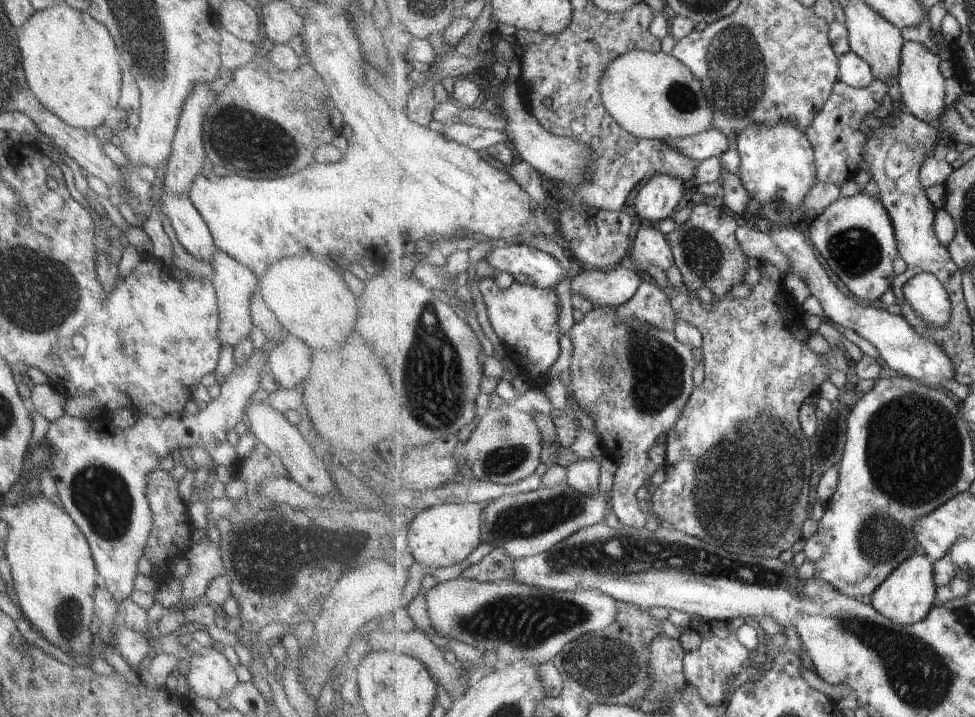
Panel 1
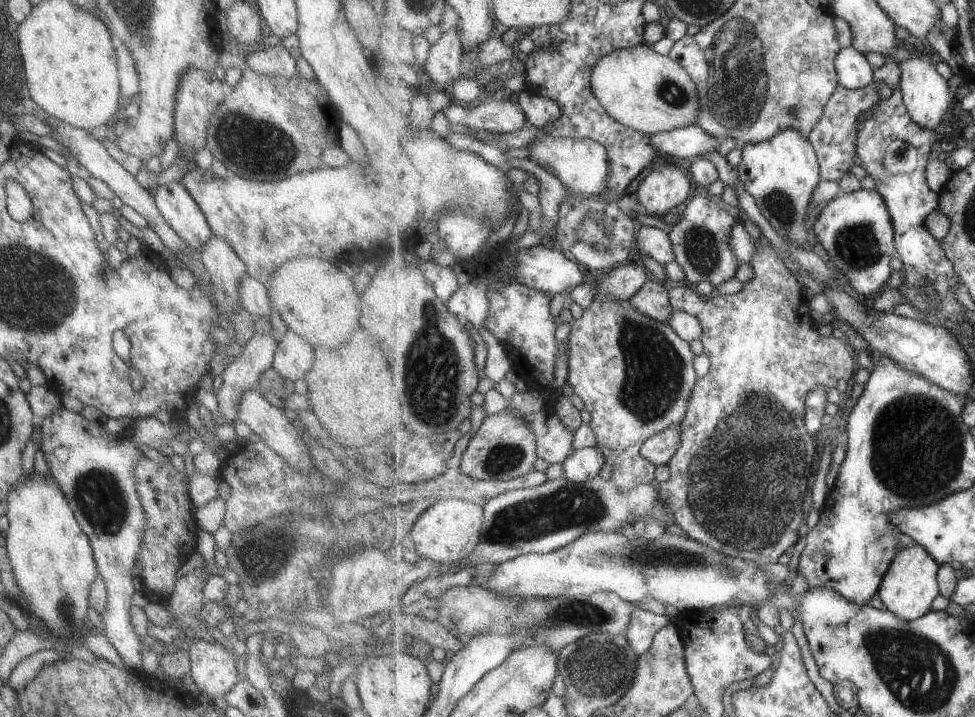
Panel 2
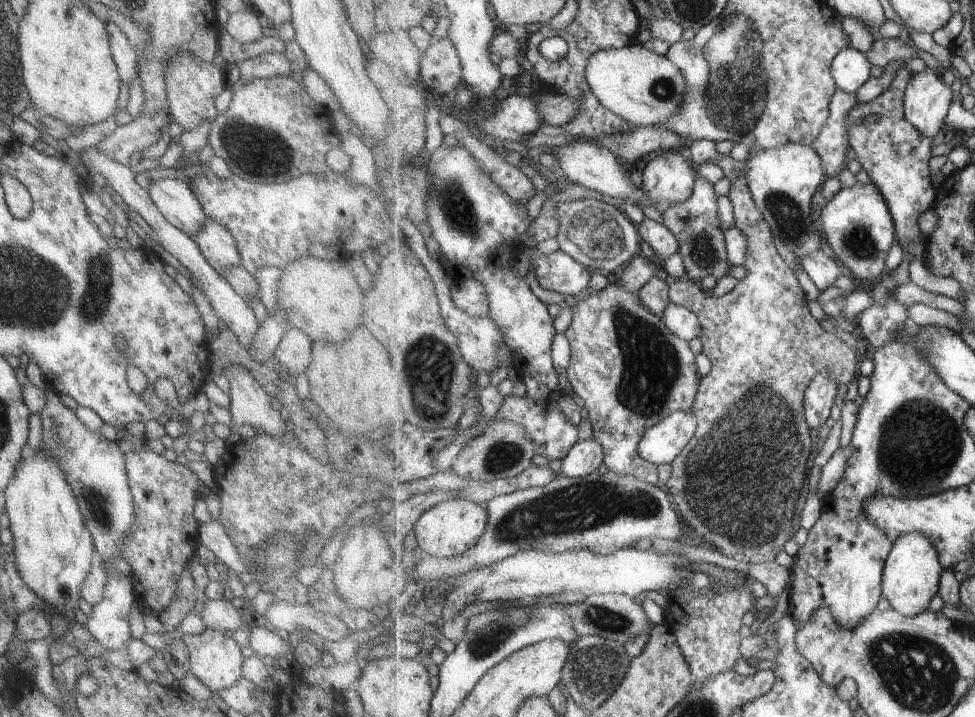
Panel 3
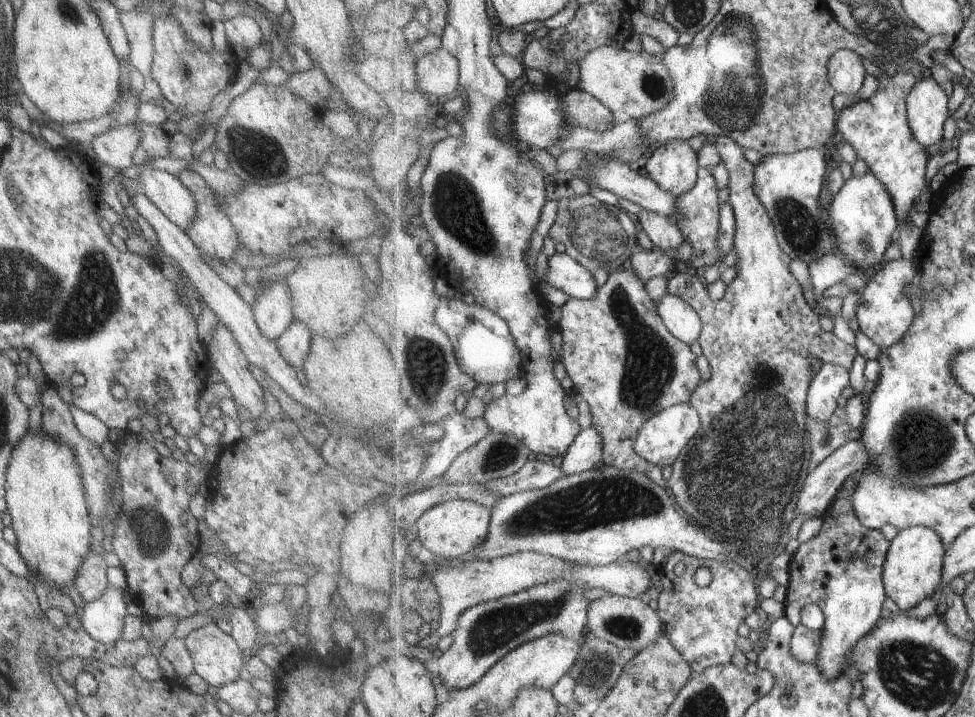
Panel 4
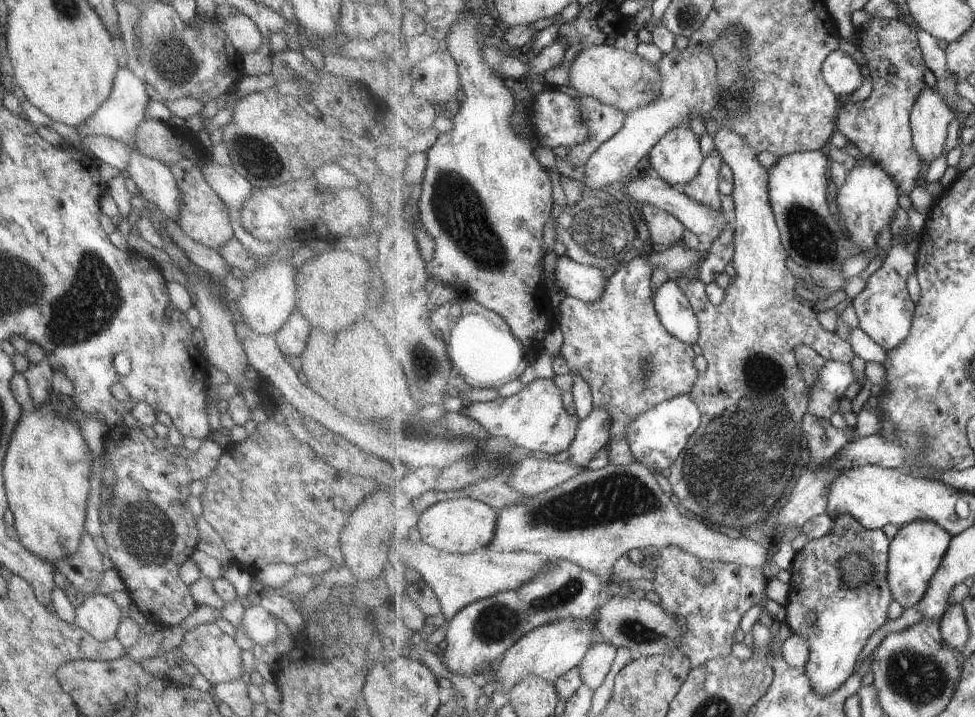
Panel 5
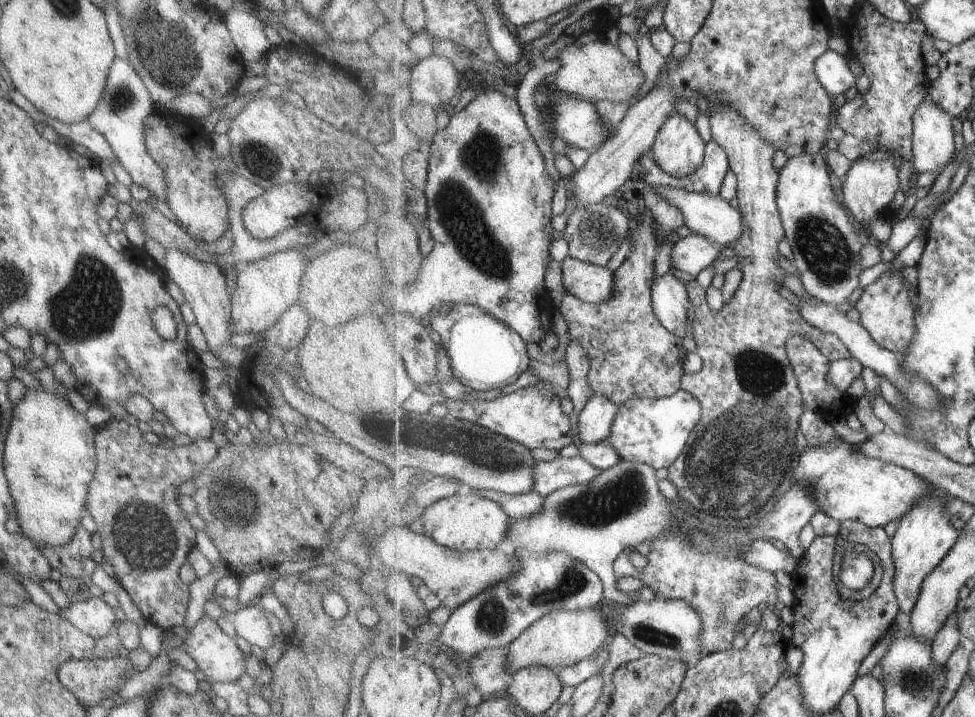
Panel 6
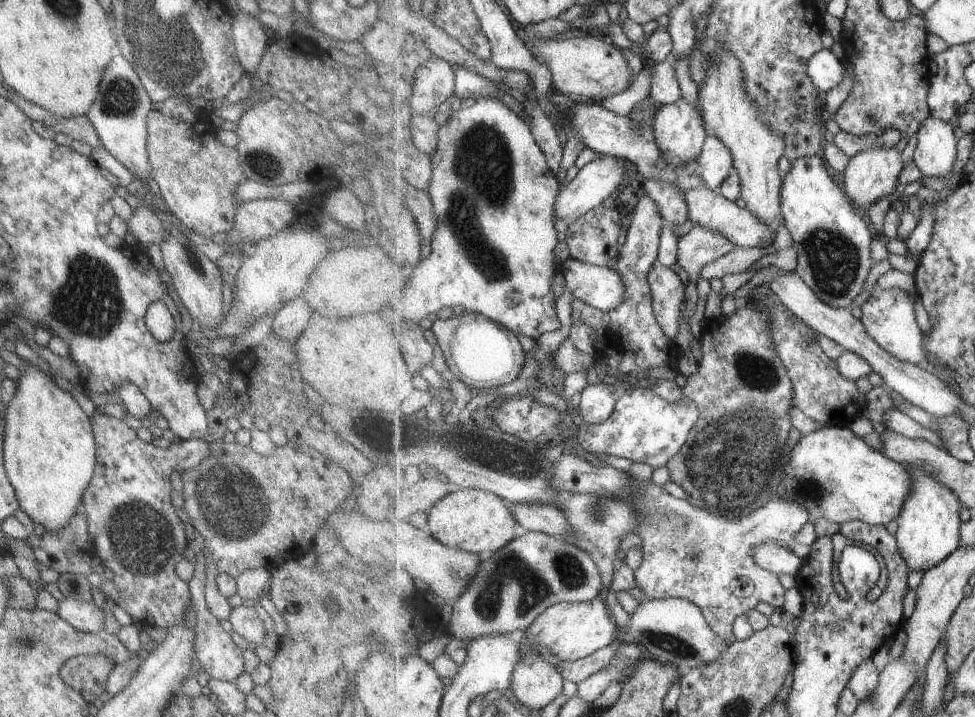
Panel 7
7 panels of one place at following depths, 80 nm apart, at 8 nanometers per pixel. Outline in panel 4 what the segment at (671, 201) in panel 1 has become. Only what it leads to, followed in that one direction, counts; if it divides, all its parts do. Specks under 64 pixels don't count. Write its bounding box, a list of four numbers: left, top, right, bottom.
[643,140,699,199]

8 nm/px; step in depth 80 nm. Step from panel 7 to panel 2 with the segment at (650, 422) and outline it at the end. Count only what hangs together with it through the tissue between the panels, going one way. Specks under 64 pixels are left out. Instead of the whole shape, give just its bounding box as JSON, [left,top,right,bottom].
[642,424,682,466]

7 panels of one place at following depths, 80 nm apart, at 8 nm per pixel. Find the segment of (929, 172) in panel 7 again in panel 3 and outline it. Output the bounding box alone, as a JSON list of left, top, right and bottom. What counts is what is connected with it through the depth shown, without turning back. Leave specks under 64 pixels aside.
[904,63,954,138]

